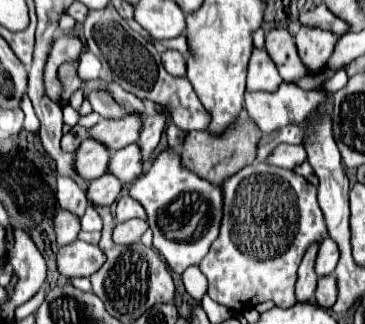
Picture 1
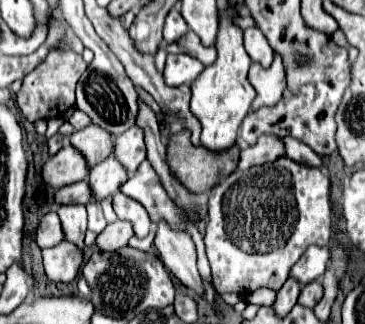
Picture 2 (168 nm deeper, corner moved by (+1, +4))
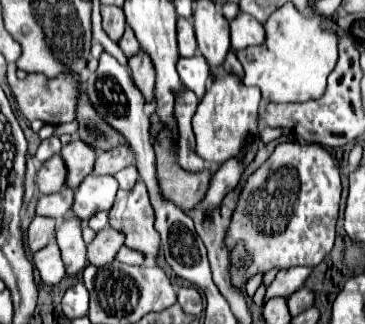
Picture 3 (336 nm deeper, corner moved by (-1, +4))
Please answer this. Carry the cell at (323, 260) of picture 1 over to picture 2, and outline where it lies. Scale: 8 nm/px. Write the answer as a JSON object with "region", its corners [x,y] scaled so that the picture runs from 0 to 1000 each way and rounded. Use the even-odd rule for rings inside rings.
{"region":[[[847,759],[825,802],[803,821],[797,852],[819,858],[825,877],[847,877],[885,852],[890,821],[901,809],[901,765],[896,759]]]}

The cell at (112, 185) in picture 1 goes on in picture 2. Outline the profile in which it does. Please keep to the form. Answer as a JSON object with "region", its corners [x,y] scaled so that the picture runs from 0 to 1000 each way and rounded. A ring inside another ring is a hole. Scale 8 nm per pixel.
{"region":[[[233,556],[173,574],[151,599],[151,630],[238,630],[249,617],[255,617],[255,586]]]}

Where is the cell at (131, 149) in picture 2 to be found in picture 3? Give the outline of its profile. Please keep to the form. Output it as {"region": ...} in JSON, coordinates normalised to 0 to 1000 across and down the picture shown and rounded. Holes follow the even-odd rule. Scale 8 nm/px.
{"region":[[[342,451],[315,457],[304,469],[282,469],[266,481],[260,512],[255,512],[255,543],[282,543],[282,537],[315,537],[337,525],[342,512],[364,506],[364,469]]]}

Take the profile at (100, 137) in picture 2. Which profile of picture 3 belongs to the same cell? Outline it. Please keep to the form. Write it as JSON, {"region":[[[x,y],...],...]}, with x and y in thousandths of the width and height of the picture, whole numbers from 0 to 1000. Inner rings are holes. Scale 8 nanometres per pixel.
{"region":[[[200,432],[184,451],[167,457],[167,488],[184,519],[178,574],[205,580],[227,549],[249,531],[249,512],[260,506],[260,469],[222,432]]]}

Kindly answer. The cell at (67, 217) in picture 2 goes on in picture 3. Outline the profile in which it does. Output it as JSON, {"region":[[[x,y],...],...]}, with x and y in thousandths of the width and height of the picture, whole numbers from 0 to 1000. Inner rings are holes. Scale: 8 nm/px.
{"region":[[[195,667],[156,698],[156,753],[167,772],[167,796],[178,809],[178,840],[184,852],[216,846],[238,821],[238,790],[233,790],[233,747],[222,728],[222,698],[205,685]]]}

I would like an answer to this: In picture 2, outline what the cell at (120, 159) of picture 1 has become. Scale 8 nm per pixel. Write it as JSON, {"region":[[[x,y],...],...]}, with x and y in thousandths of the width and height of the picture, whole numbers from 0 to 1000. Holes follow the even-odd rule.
{"region":[[[299,481],[288,500],[271,500],[266,512],[255,512],[249,537],[244,537],[244,568],[260,599],[260,617],[288,611],[293,599],[326,593],[332,568],[348,556],[353,556],[353,531],[310,481]]]}

